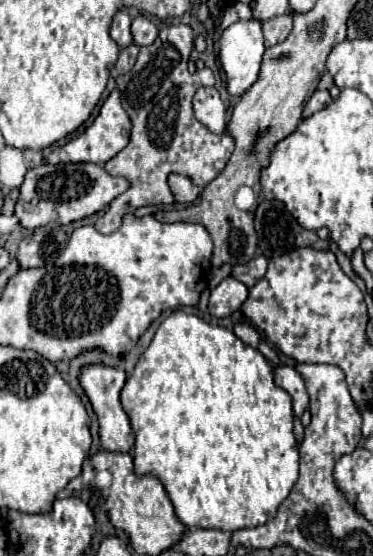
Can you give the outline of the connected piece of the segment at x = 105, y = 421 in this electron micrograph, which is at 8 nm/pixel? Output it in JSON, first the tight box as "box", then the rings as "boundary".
{"box":[81,365,135,453],"boundary":[[[91,365],[85,367],[81,371],[81,385],[99,417],[99,437],[101,437],[101,445],[105,451],[113,451],[113,453],[129,453],[133,449],[135,443],[135,435],[129,423],[127,413],[121,407],[119,401],[119,393],[125,385],[125,373],[121,369],[111,369],[111,367],[103,367],[103,365]]]}

